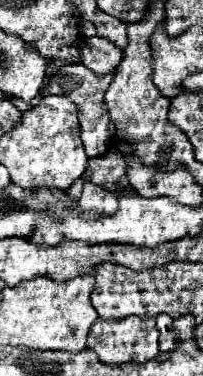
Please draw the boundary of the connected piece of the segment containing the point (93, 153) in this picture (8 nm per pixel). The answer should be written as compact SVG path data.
M64 65L46 83L46 93L48 95L66 95L66 97L72 99L72 103L76 103L78 119L80 119L80 127L82 127L82 141L84 141L88 157L100 157L108 151L108 125L110 125L110 119L108 119L106 105L104 105L102 97L106 93L112 77L114 77L114 73L110 73L110 77L98 79L84 65Z

